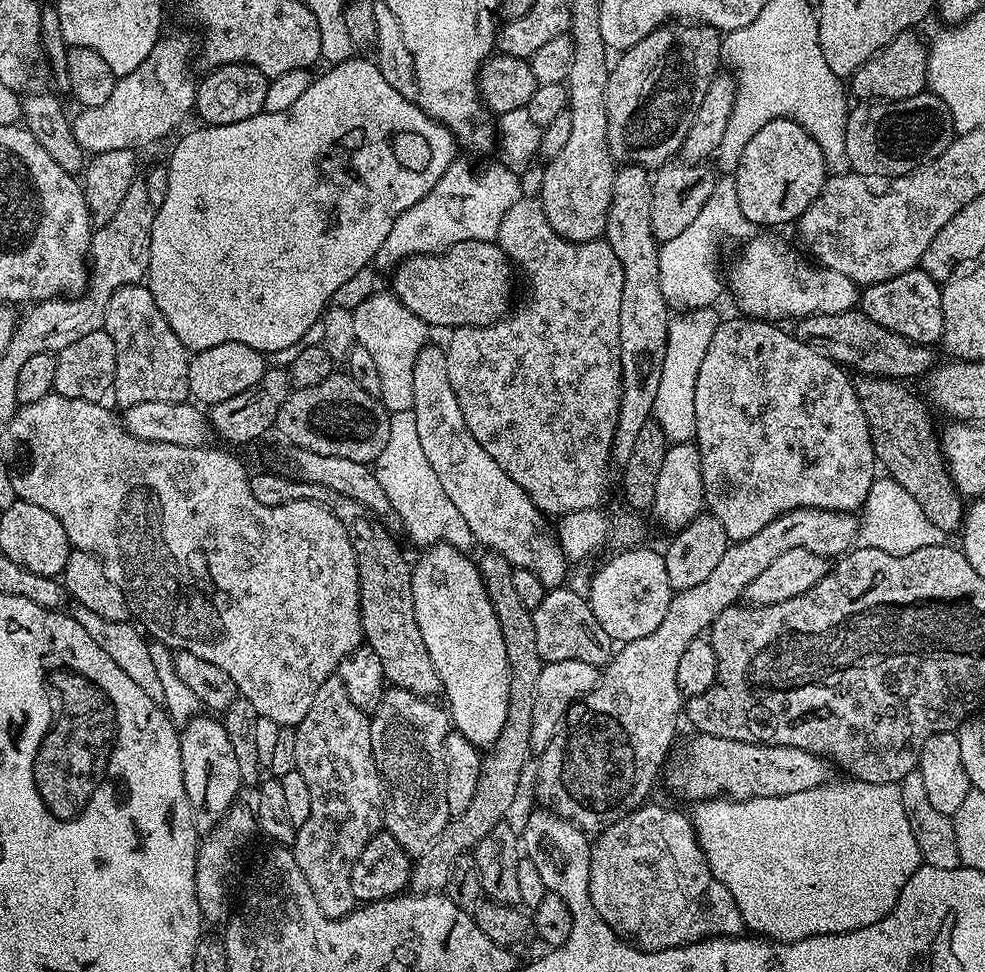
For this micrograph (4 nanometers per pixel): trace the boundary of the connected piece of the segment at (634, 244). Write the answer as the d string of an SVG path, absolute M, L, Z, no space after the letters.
M625 164L616 168L604 236L614 254L618 254L618 262L622 262L624 267L622 306L618 310L622 390L611 454L613 461L620 462L628 461L630 453L634 451L634 442L638 442L642 426L652 420L654 398L658 398L658 386L662 383L662 362L666 362L670 306L662 294L658 274L660 244L650 226L651 197L652 180L649 169L640 168L637 164Z

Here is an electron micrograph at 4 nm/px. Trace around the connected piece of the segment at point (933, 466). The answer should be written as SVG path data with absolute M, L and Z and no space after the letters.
M867 374L861 375L859 379L855 381L856 393L866 414L868 429L872 431L872 445L877 461L881 465L888 464L887 475L906 488L907 493L922 506L923 513L934 525L940 527L945 534L952 534L955 528L957 531L966 515L966 504L947 470L942 444L938 439L938 428L932 425L932 416L928 413L929 405L923 399L920 401L901 381Z

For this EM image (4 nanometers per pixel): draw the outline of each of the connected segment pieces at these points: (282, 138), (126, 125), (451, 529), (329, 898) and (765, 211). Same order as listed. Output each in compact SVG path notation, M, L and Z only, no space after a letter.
M353 58L341 64L333 64L327 69L329 72L317 75L306 94L302 94L302 98L298 98L290 110L262 111L254 118L230 122L226 126L199 126L193 132L186 133L173 146L172 157L166 161L166 202L156 208L152 227L146 286L150 294L154 294L154 302L158 302L158 310L162 310L162 318L166 318L170 330L174 330L178 342L182 342L189 353L210 350L210 346L218 346L222 342L242 342L265 354L284 352L292 347L295 349L305 339L303 336L315 324L317 327L321 323L330 304L328 299L343 284L350 283L367 264L371 265L375 261L394 222L398 222L400 215L410 210L414 202L426 198L438 178L442 178L453 160L457 159L458 145L451 130L414 106L414 102L402 98L402 94L398 94L398 90L386 82L379 63L372 61L371 64L368 58L360 59L364 60Z
M165 35L150 50L146 62L138 66L130 74L119 77L114 86L114 94L102 102L102 106L93 108L80 108L77 116L71 117L72 132L77 139L78 146L84 149L85 153L95 154L106 150L122 150L131 148L140 150L143 144L152 144L163 136L168 136L184 119L193 115L196 107L196 86L197 81L192 80L192 40L188 36Z
M412 410L393 412L389 415L390 438L386 447L374 461L373 472L378 484L390 500L396 518L400 518L409 538L420 548L435 544L448 544L460 552L469 553L475 545L470 526L463 519L446 495L438 474L423 453L418 439L417 422Z
M333 674L326 682L322 682L322 686L318 686L314 702L310 702L310 710L306 710L306 718L295 725L294 768L302 774L302 778L306 778L306 786L310 786L310 818L297 827L296 841L290 850L298 862L298 870L302 870L302 878L306 878L306 882L310 882L310 890L314 890L314 902L318 902L318 910L335 920L349 916L353 908L357 907L354 890L350 890L350 870L354 870L358 854L362 854L366 842L370 842L370 838L381 831L384 822L386 785L374 762L369 719L369 713L358 710L358 706L350 702L346 686L340 681L339 675Z
M775 120L766 122L754 138L750 138L746 150L742 150L742 158L738 162L734 173L736 189L738 190L738 202L742 206L742 214L753 226L760 224L788 224L799 221L800 216L813 204L820 191L824 188L826 169L824 167L824 155L818 150L818 142L802 130L792 120Z

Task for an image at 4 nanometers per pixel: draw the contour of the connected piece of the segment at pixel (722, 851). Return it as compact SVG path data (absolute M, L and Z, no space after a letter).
M852 778L849 784L829 782L812 790L802 790L802 794L786 794L782 798L750 798L749 800L733 800L731 798L713 798L699 801L690 812L693 828L696 830L696 841L704 851L705 858L712 871L712 877L734 898L738 910L744 919L745 929L759 934L761 937L778 940L781 944L789 944L802 938L821 936L822 934L838 934L862 930L890 914L898 902L898 894L902 894L902 886L918 870L922 863L918 842L914 842L914 834L910 830L910 818L906 818L906 806L902 806L902 794L899 784L867 784Z

